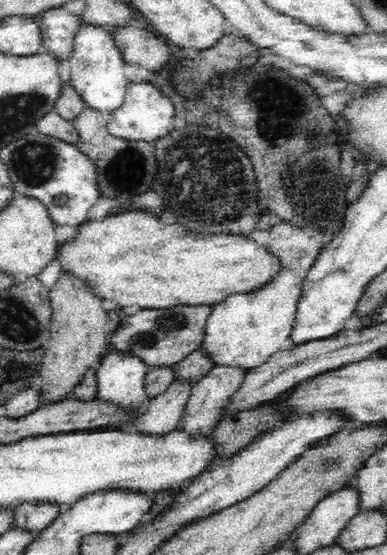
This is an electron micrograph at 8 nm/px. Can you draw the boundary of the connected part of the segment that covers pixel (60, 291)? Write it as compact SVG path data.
M62 273L50 288L52 322L50 335L44 351L43 367L39 369L39 380L33 386L40 395L40 406L51 406L73 398L75 387L83 379L96 361L107 351L109 338L104 330L109 320L101 307L102 300L87 289L87 283L71 274Z

